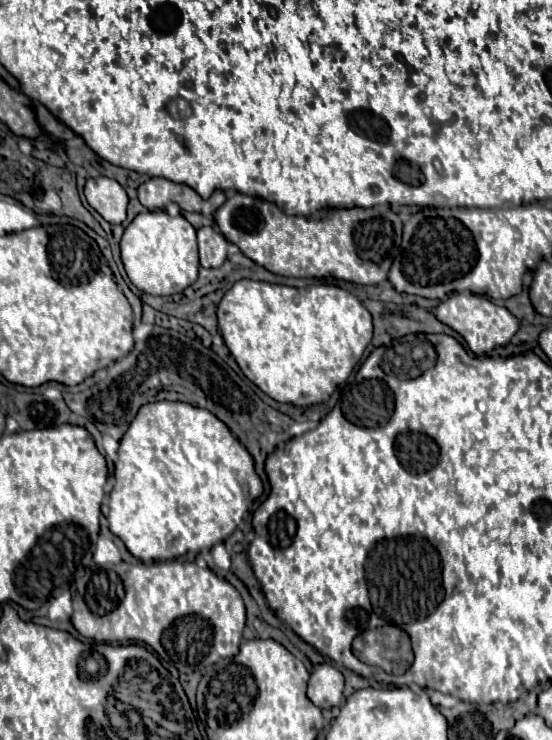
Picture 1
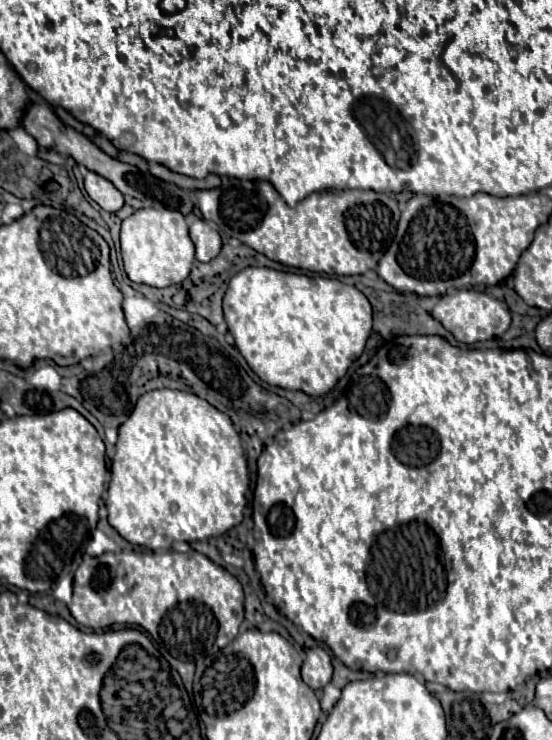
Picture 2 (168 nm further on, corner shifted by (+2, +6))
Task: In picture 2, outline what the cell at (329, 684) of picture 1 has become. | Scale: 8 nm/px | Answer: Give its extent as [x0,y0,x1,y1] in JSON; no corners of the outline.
[302,648,332,690]

